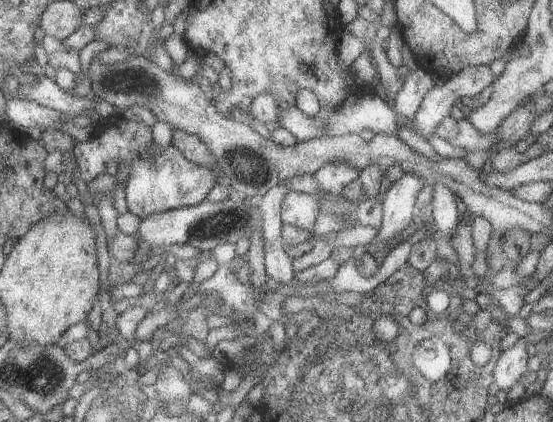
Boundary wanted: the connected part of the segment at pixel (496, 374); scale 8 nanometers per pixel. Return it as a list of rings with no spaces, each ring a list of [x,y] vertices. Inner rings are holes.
[[[520,337],[515,345],[502,351],[500,358],[496,361],[492,376],[500,390],[508,391],[529,373],[530,357],[526,351],[527,343],[525,337]]]

